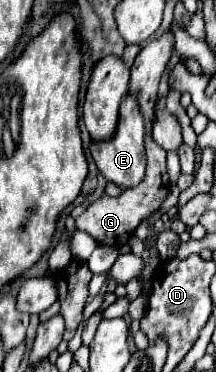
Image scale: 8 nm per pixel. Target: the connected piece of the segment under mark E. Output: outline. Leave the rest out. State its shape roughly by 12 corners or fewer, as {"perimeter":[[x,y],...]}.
{"perimeter":[[136,96],[120,104],[110,142],[92,142],[108,182],[136,186],[146,172],[144,116]]}

